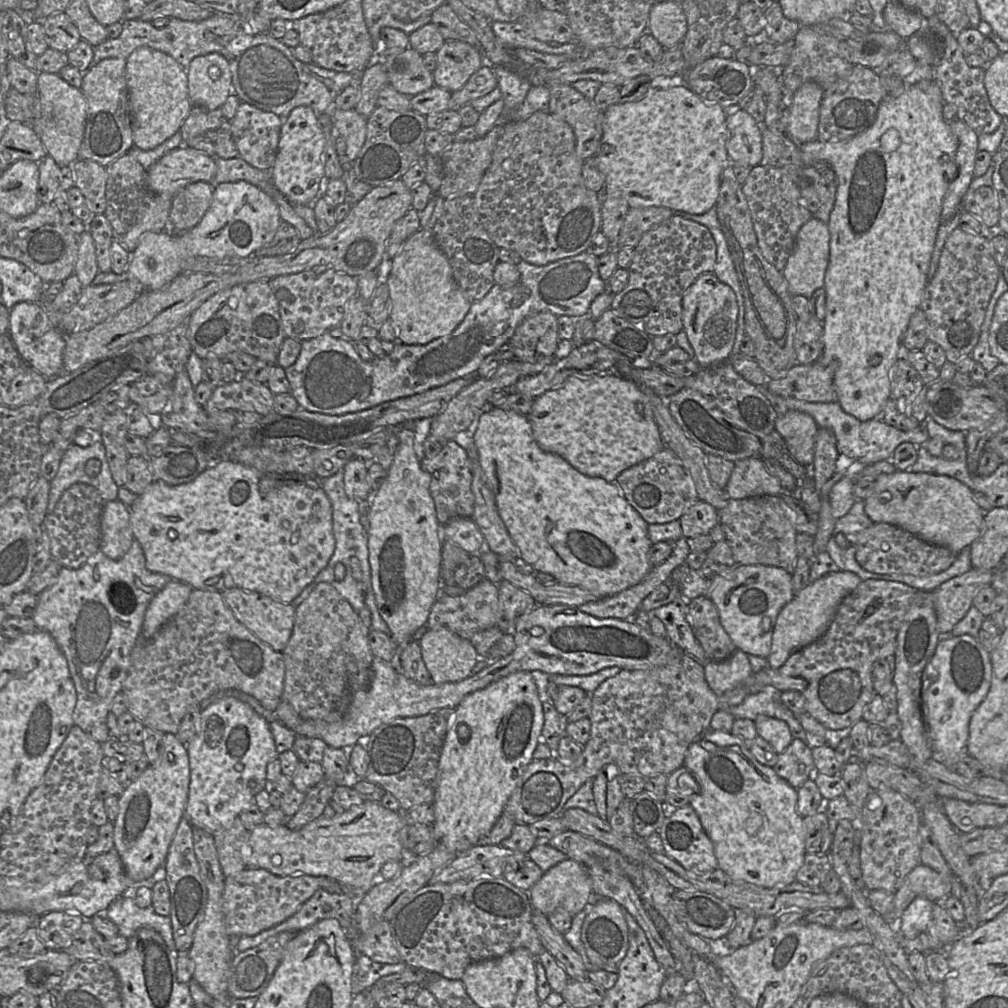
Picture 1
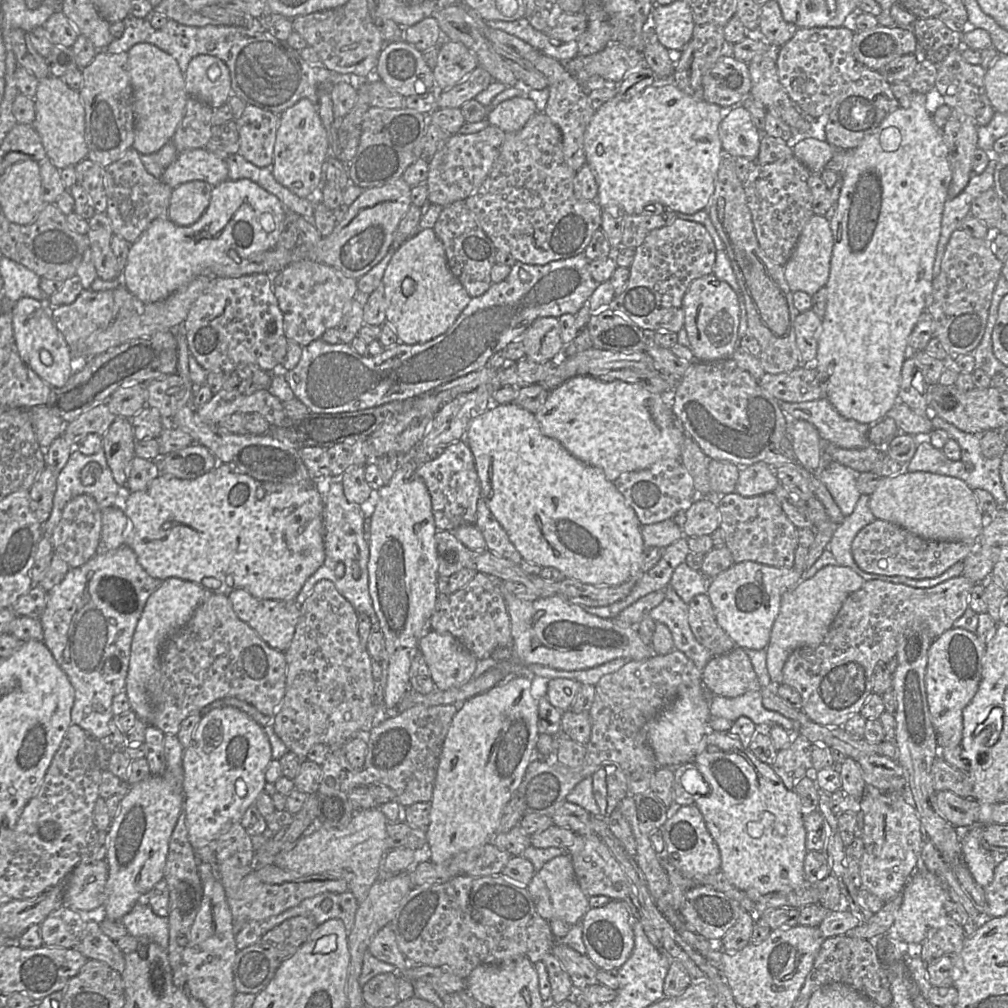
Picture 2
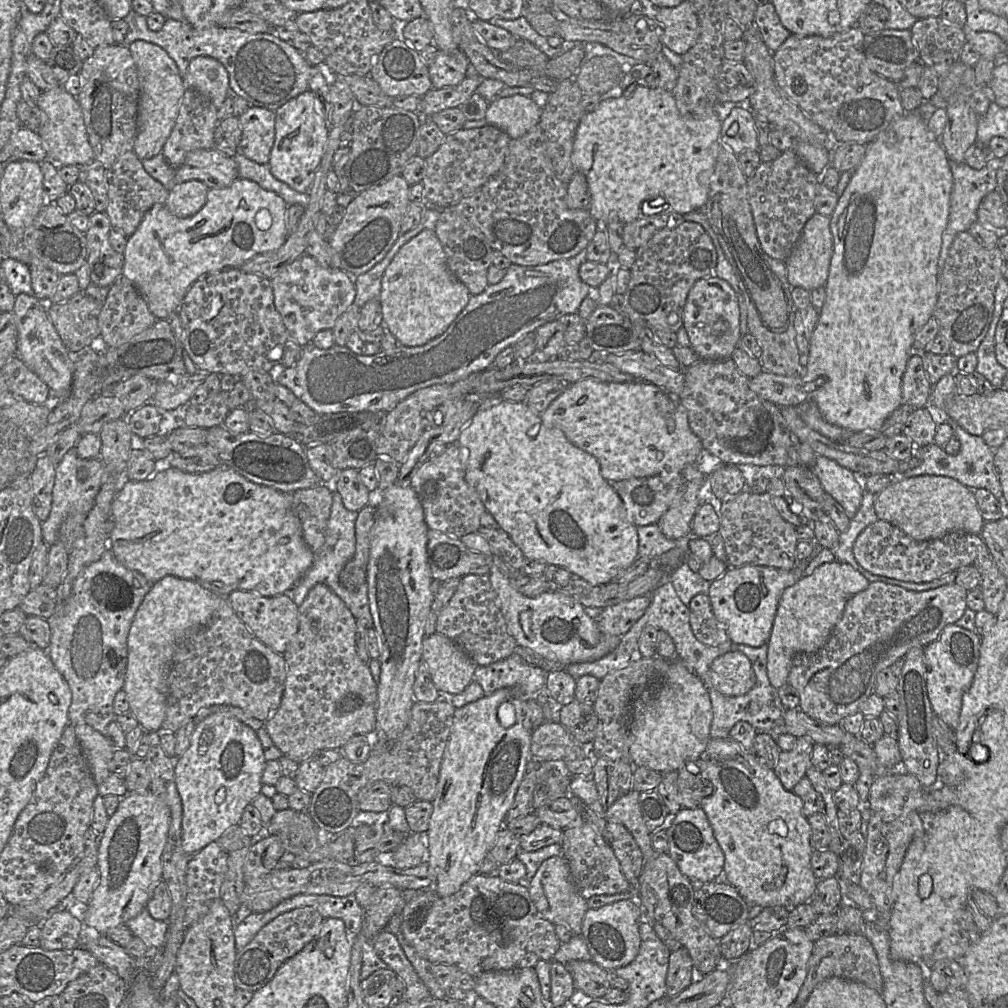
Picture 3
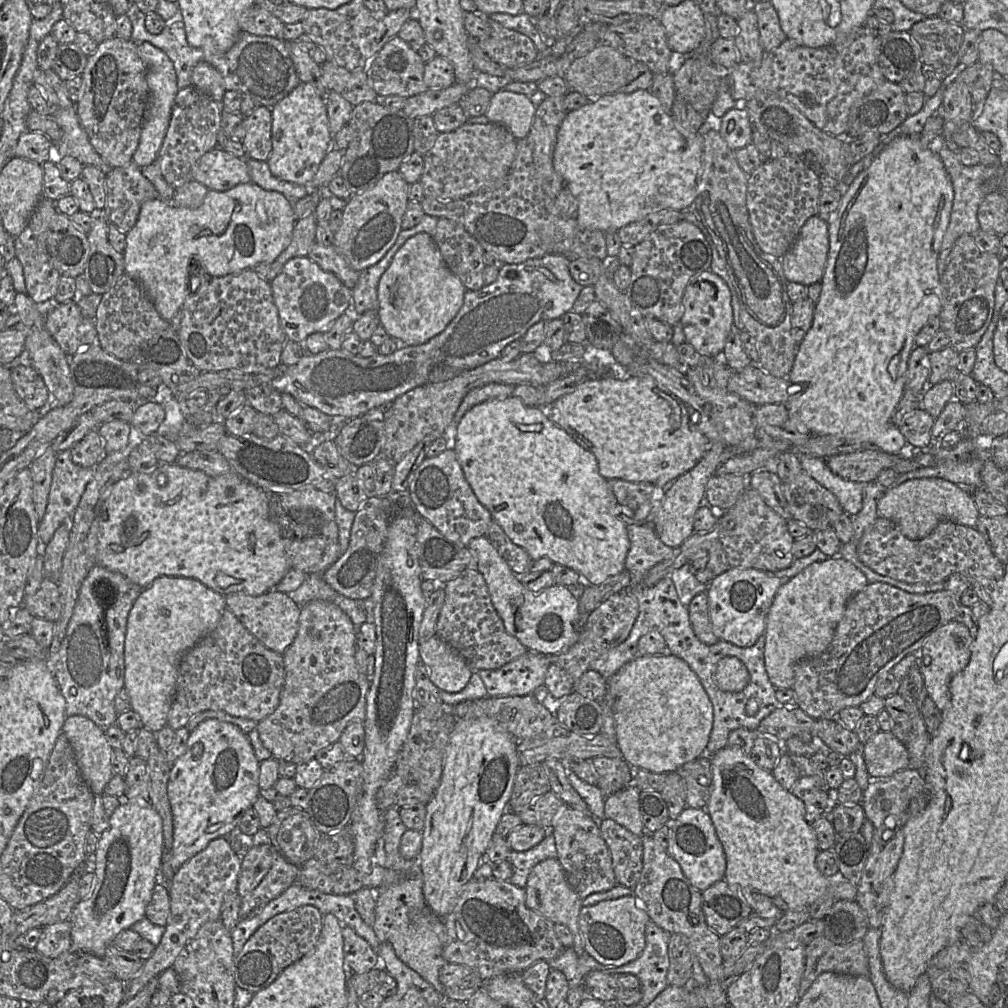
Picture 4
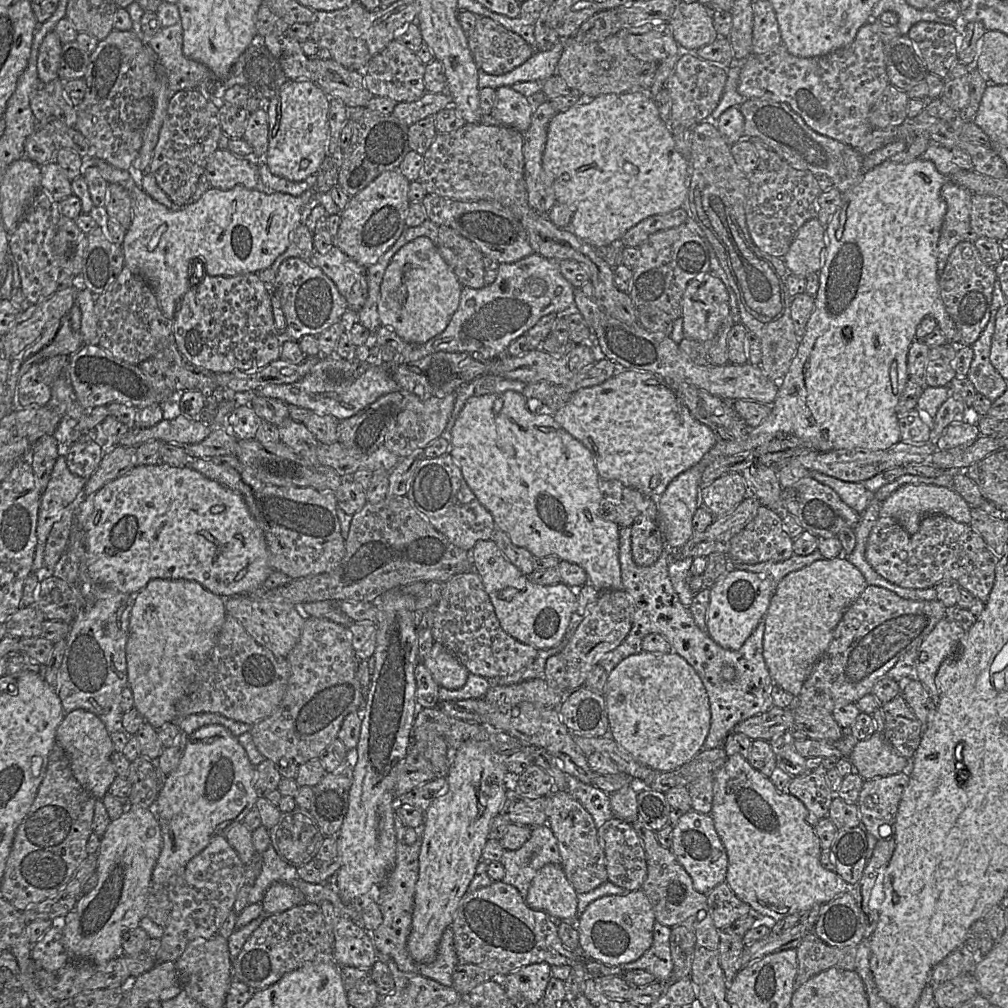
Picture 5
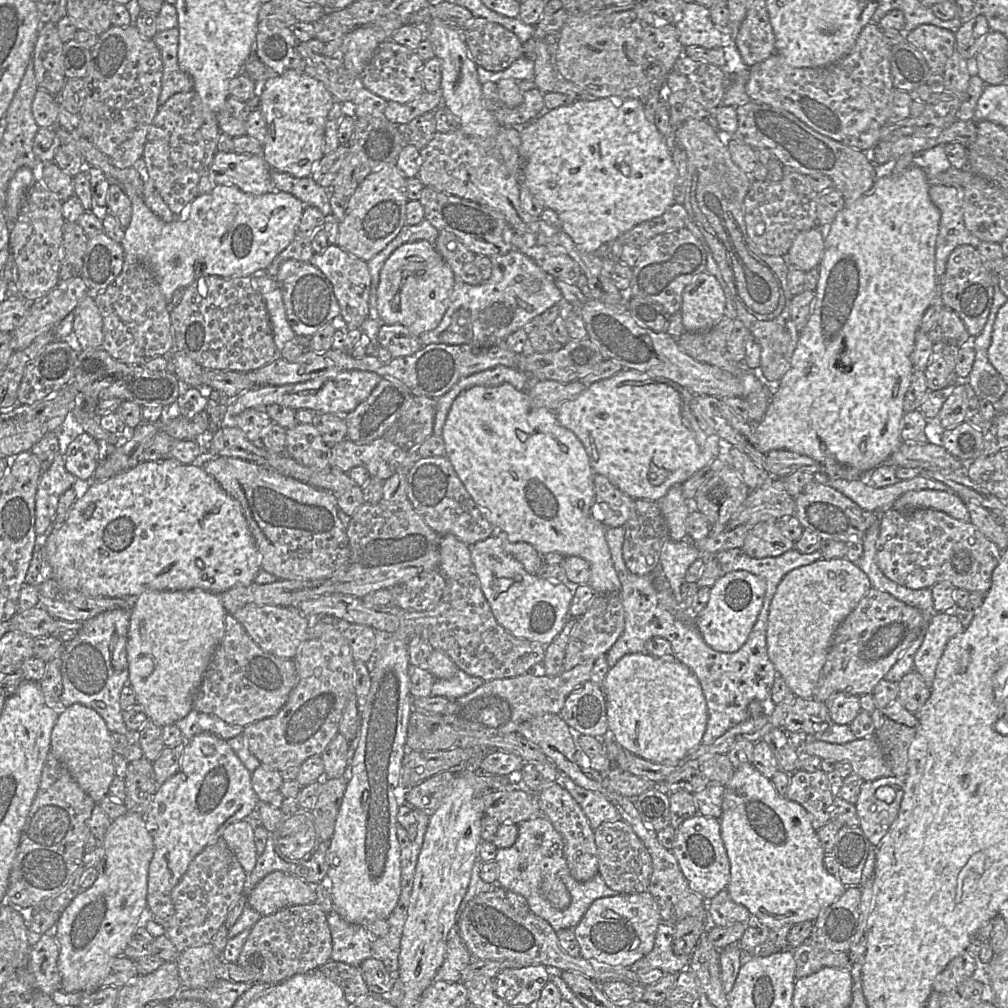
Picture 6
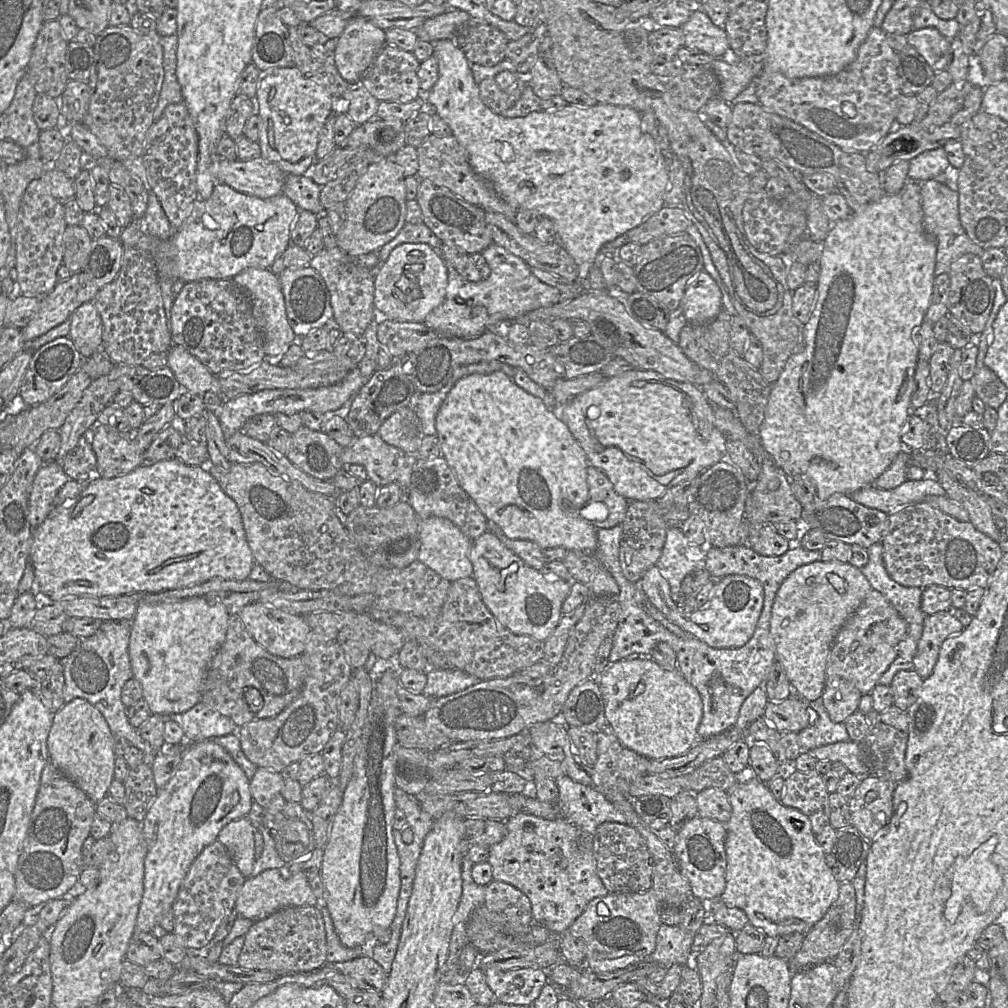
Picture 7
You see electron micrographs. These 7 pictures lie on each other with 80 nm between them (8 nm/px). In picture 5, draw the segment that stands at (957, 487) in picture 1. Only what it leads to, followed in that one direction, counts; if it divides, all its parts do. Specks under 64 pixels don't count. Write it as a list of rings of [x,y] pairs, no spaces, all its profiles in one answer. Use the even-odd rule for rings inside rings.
[[[905,484],[883,500],[880,506],[880,516],[895,519],[909,534],[915,534],[919,530],[921,521],[933,514],[946,515],[964,524],[971,522],[971,507],[958,493],[931,484]]]

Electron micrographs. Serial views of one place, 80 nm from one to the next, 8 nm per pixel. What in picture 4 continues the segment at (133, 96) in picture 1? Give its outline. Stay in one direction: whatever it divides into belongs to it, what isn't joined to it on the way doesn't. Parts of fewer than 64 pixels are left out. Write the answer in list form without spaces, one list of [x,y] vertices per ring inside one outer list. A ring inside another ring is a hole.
[[[136,42],[136,47],[147,68],[146,80],[149,88],[148,105],[144,114],[139,144],[132,159],[141,168],[152,164],[157,158],[170,123],[172,107],[179,89],[173,63],[161,49],[149,42]]]

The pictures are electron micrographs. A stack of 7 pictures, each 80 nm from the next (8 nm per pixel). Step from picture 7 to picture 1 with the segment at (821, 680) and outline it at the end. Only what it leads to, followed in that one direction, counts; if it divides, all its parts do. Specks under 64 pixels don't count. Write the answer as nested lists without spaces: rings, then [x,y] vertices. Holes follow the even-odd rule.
[[[850,571],[830,572],[795,593],[776,618],[767,658],[768,666],[771,669],[780,668],[792,653],[822,637],[833,621],[842,600],[861,582],[861,578]]]

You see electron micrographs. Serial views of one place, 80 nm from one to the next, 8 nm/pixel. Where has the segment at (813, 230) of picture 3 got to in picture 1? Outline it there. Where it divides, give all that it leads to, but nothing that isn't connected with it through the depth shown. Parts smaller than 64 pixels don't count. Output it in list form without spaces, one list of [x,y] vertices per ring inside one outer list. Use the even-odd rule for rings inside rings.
[[[812,217],[798,231],[794,248],[782,274],[791,296],[801,295],[808,299],[819,288],[824,288],[824,278],[830,259],[830,232],[828,224]]]

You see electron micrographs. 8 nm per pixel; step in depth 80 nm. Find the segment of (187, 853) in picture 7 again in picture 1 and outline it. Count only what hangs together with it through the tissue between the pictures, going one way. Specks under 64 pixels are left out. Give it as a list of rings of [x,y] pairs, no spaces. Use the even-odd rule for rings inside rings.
[[[234,697],[222,698],[201,711],[196,732],[186,744],[190,784],[185,816],[193,828],[215,834],[265,788],[267,764],[278,757],[269,726],[250,705]]]

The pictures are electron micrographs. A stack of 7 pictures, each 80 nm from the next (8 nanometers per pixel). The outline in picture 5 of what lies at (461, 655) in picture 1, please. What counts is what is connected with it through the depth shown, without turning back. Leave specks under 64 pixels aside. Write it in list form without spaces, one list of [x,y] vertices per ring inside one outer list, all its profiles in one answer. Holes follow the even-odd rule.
[[[435,641],[422,663],[429,670],[435,682],[446,689],[456,690],[463,687],[469,675],[468,670],[457,657]]]

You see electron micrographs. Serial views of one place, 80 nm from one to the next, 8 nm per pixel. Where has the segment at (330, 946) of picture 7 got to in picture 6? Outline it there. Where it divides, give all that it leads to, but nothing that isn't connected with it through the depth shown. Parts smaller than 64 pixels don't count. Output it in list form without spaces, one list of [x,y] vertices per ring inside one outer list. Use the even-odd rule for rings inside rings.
[[[335,910],[328,914],[332,950],[330,960],[359,967],[371,957],[371,933],[362,924],[350,923],[341,917]]]

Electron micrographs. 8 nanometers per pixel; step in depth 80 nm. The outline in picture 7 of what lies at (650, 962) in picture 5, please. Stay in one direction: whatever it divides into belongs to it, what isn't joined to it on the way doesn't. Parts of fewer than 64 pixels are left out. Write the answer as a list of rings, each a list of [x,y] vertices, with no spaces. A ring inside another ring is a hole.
[[[660,925],[656,948],[647,959],[667,970],[674,964],[686,966],[695,934],[681,926]]]

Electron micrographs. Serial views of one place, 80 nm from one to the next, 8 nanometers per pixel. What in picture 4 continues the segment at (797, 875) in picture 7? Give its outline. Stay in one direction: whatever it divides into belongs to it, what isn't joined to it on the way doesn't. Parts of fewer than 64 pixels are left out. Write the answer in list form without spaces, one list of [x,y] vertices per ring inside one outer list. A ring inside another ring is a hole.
[[[726,746],[710,758],[712,782],[710,797],[705,810],[715,827],[716,835],[726,856],[724,881],[731,890],[737,891],[749,906],[763,917],[779,919],[797,908],[809,907],[823,895],[832,895],[835,900],[855,900],[857,886],[850,883],[840,872],[826,877],[816,866],[819,852],[816,834],[805,820],[803,801],[784,789],[771,771],[757,766],[738,746]]]

